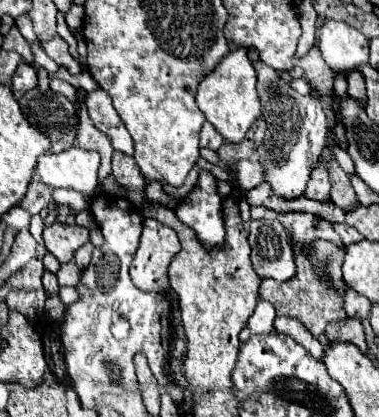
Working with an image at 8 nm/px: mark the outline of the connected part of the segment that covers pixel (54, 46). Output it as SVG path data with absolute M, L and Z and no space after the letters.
M57 35L48 42L41 42L41 45L47 55L58 65L66 65L66 67L68 67L68 71L70 71L72 75L80 73L76 59L68 53L68 43L66 43L60 36Z

